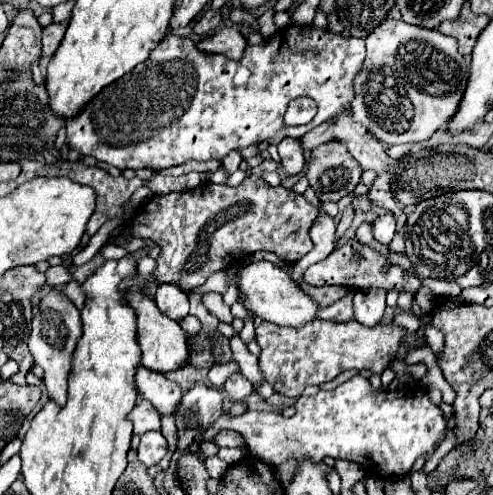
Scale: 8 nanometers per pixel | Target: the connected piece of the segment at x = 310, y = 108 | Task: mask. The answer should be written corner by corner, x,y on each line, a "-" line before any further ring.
300,97
288,105
284,123
286,125
302,125
310,123
312,117
316,115
316,103
310,97

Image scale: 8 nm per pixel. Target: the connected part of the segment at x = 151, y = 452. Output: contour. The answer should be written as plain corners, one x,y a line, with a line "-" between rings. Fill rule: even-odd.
148,431
142,435
142,441
138,445
138,459
146,467
156,465
166,453
168,453
168,443
160,431

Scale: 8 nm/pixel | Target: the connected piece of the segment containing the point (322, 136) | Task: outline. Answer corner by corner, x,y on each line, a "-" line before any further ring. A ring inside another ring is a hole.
336,117
336,121
328,121
316,129
308,131
300,139
302,149
312,151
322,143
338,141
346,145
350,155
362,165
362,169
372,169
376,173
390,171
394,173
396,167
392,167
392,159
386,155
382,143
372,137
364,125
352,121
350,117

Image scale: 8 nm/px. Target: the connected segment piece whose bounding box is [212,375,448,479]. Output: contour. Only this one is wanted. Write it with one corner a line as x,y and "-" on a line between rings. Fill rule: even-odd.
360,375
338,385
334,391
320,391
314,397
300,397
296,401
296,415
292,419
286,419
280,413
272,411
246,411
244,415
234,419
228,419
224,413
220,421
216,421
212,427
238,431
246,439
250,453
270,467
278,467
280,463
294,457
308,457
308,461
314,463
320,463
324,457
332,457
354,461
362,465
366,471
370,471
372,467
374,475
382,479
406,475
418,457
423,456
426,461
429,460
436,450
436,443
448,428
441,410
428,399
428,393
424,389
406,385
396,391
376,391

